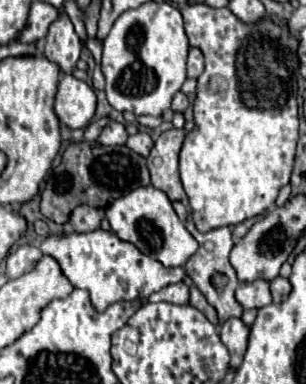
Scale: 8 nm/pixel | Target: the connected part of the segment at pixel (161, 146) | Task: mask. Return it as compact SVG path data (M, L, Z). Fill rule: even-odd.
M168 129L154 143L148 155L148 169L152 177L152 185L162 189L170 201L182 201L186 205L188 197L182 189L178 175L178 153L184 141L184 129Z

